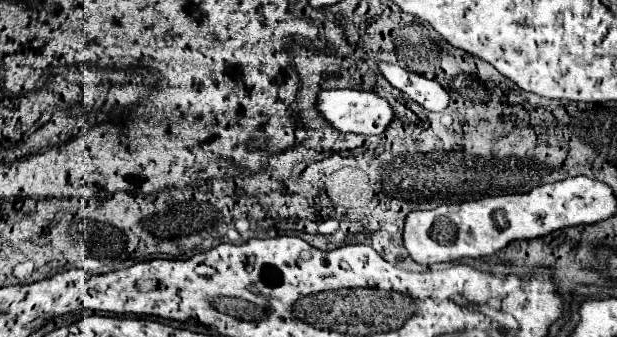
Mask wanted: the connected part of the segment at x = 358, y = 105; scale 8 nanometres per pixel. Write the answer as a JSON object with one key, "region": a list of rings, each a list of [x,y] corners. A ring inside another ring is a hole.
{"region":[[[323,90],[317,96],[315,108],[335,130],[349,132],[349,134],[363,134],[363,136],[383,134],[385,128],[395,118],[395,112],[385,98],[363,90]]]}

